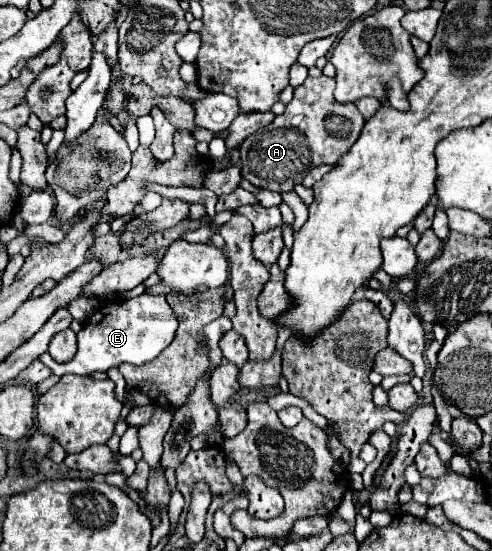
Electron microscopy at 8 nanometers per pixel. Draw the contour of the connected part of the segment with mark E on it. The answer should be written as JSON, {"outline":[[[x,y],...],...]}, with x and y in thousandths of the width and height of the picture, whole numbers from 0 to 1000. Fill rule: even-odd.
{"outline":[[[289,534],[280,541],[228,548],[207,566],[191,570],[183,584],[175,584],[159,603],[159,639],[142,657],[118,661],[98,641],[85,642],[81,653],[118,682],[215,675],[220,668],[232,668],[248,657],[289,664],[309,657],[350,621],[358,595],[362,581],[350,559],[337,552],[337,537]]]}

